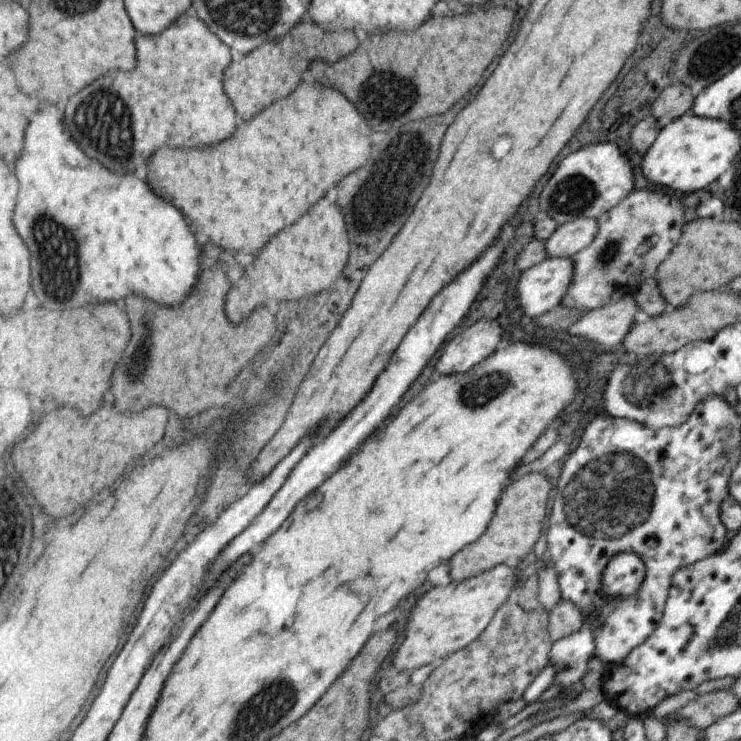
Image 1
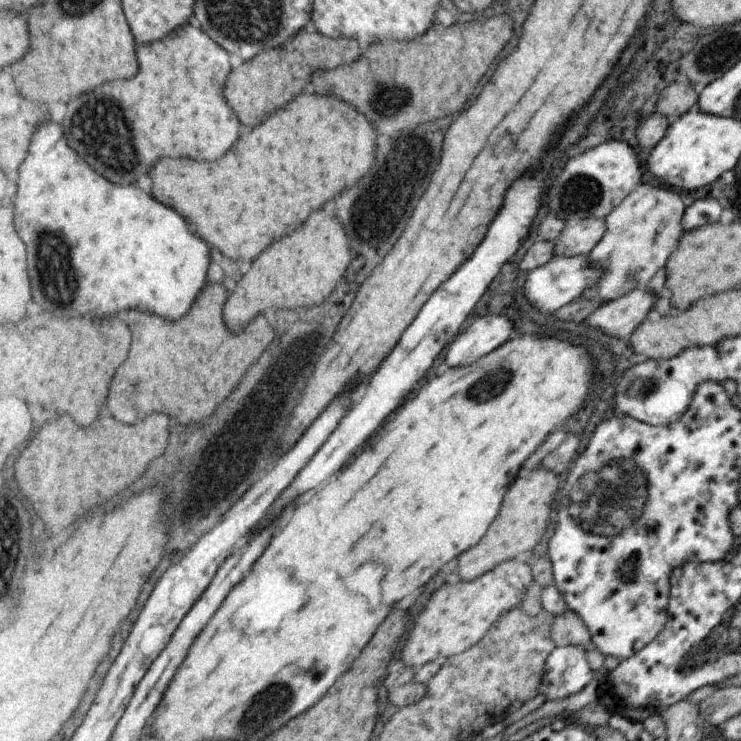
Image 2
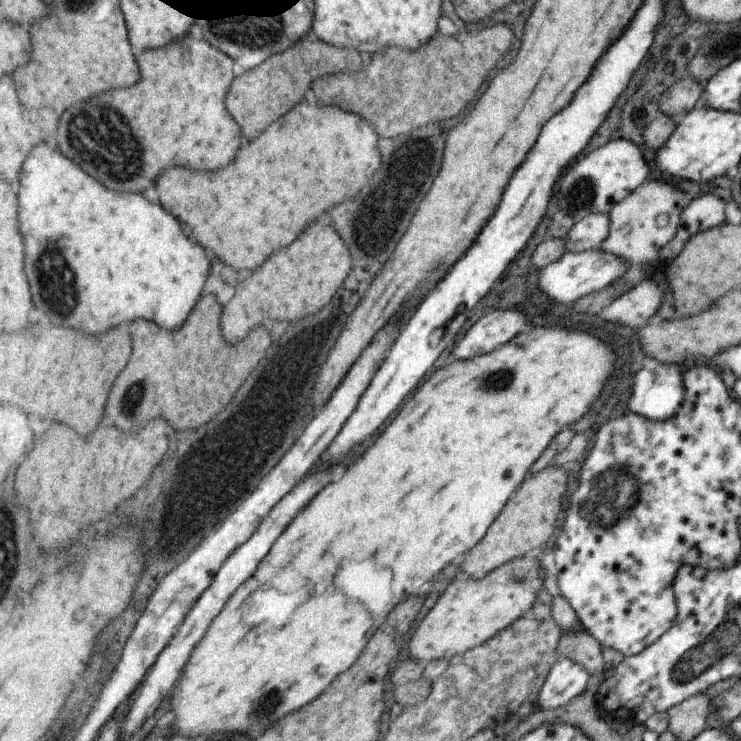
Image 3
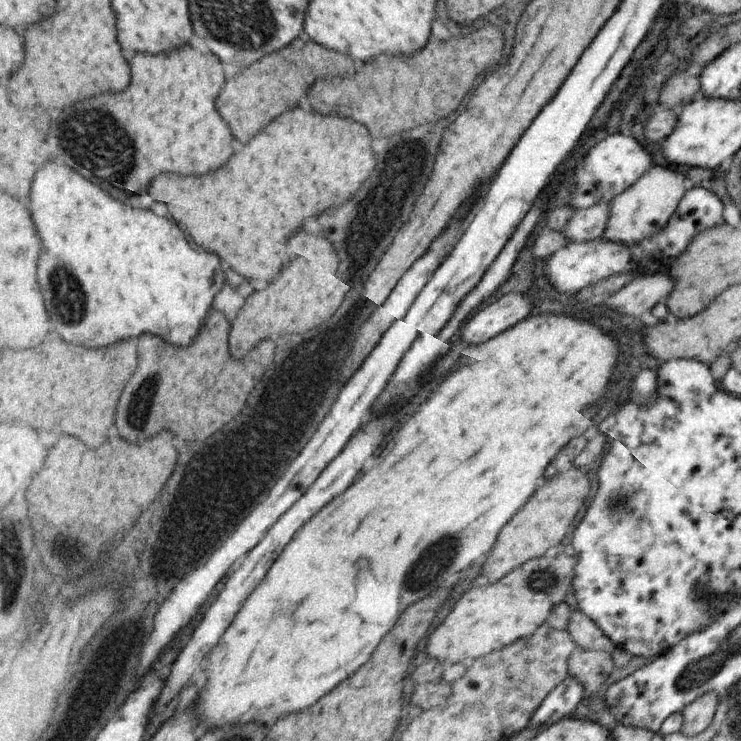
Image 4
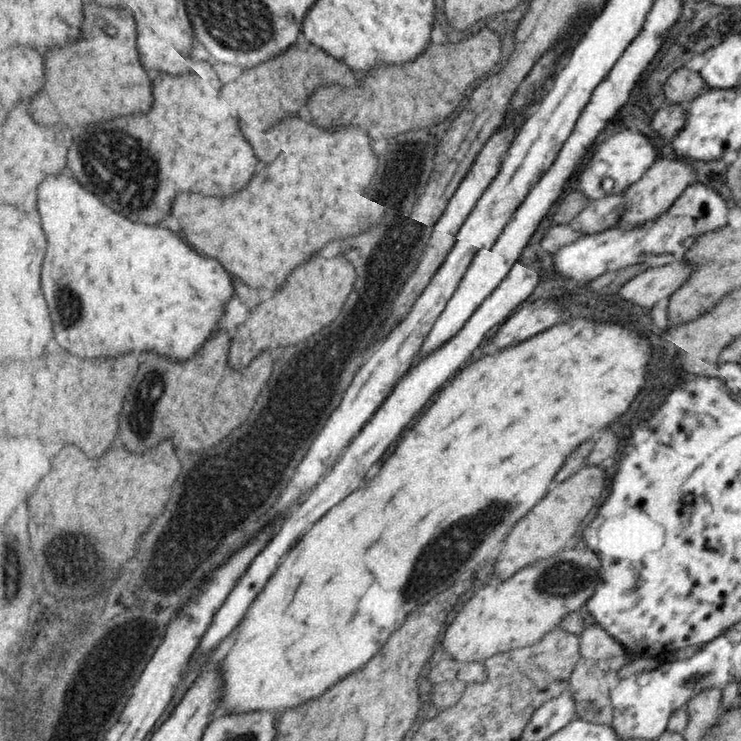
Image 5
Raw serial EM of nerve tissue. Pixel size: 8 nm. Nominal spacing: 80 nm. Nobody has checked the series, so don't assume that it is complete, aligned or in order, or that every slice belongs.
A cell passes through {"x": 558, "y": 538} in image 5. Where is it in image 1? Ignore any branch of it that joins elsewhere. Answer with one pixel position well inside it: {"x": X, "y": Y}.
{"x": 518, "y": 526}

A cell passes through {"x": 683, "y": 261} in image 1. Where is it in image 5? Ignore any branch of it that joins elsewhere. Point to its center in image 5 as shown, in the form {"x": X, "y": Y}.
{"x": 725, "y": 260}

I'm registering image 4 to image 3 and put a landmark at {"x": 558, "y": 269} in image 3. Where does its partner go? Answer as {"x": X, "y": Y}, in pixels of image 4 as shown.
{"x": 549, "y": 264}

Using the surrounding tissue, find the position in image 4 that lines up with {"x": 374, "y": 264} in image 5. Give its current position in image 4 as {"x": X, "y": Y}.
{"x": 354, "y": 252}

